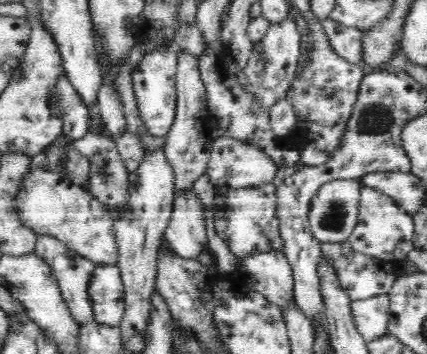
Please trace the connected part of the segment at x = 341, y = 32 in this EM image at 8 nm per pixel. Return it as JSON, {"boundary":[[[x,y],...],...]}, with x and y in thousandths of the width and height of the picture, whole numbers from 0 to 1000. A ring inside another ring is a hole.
{"boundary":[[[754,54],[756,99],[770,116],[770,136],[806,172],[824,184],[845,184],[850,164],[848,107],[852,85],[813,79],[770,54]]]}

